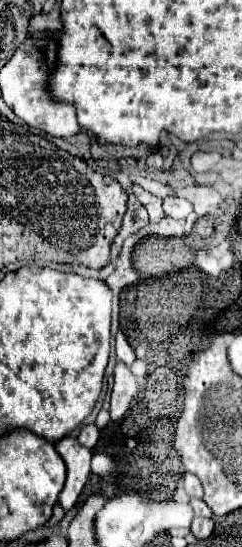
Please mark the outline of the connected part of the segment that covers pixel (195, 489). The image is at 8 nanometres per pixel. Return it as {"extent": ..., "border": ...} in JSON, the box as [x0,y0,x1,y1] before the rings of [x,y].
{"extent":[183,472,203,498],"border":[[[187,472],[187,474],[183,476],[183,480],[185,480],[185,490],[187,490],[189,496],[193,496],[193,498],[203,498],[203,486],[201,486],[201,482],[199,482],[197,476],[193,476],[193,474]]]}

